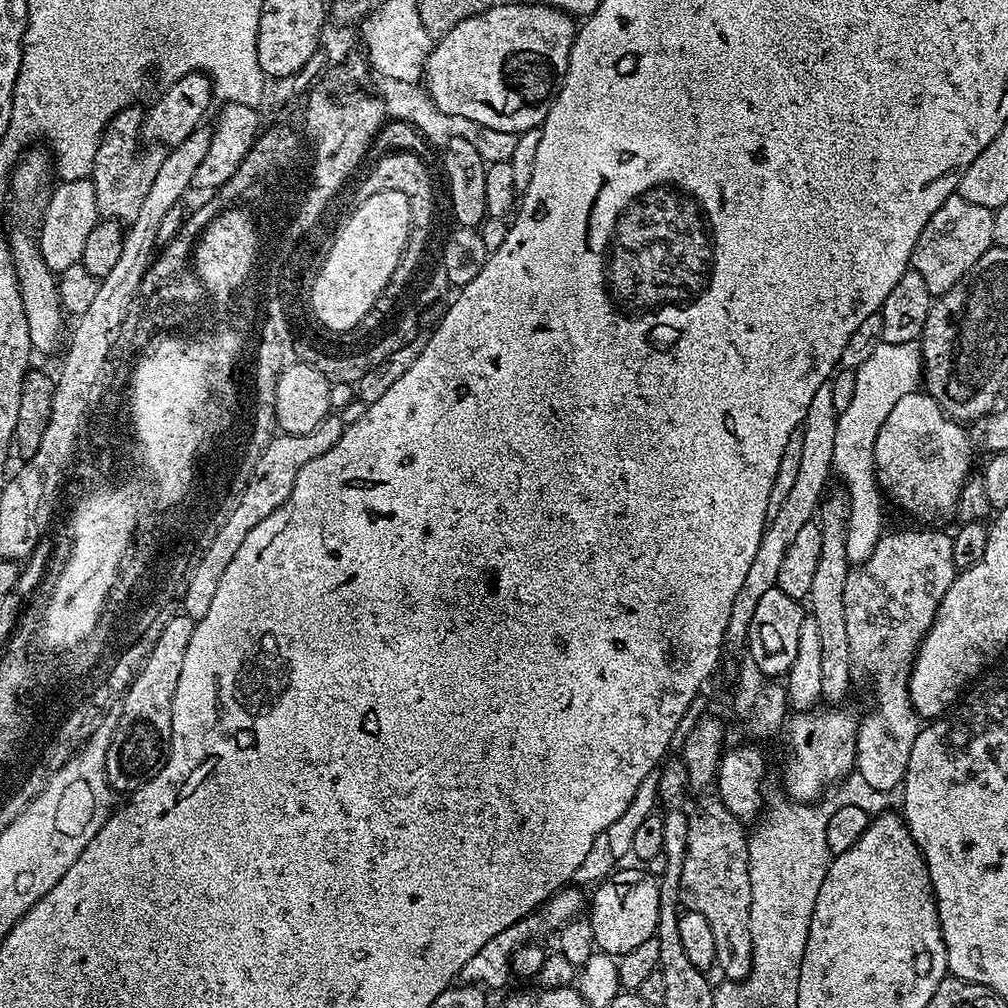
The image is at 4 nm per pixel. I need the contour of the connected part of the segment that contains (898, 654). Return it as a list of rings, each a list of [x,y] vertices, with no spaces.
[[[892,532],[881,535],[870,558],[857,564],[846,578],[844,610],[846,616],[846,639],[850,642],[850,662],[857,677],[868,680],[872,687],[872,709],[859,717],[856,725],[855,771],[866,778],[866,786],[876,794],[892,794],[904,782],[906,766],[910,762],[910,750],[914,738],[922,727],[921,717],[912,706],[908,683],[912,667],[924,636],[930,630],[938,614],[938,606],[950,590],[958,569],[954,566],[954,550],[951,535],[944,532]]]

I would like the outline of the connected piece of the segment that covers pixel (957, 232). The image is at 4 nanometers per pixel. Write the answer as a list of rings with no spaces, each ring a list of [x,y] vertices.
[[[953,194],[934,210],[930,222],[918,234],[918,242],[912,251],[911,271],[922,274],[926,281],[926,290],[930,290],[933,298],[946,294],[982,254],[993,247],[994,212],[986,206],[974,206],[974,202],[966,202],[959,194]]]

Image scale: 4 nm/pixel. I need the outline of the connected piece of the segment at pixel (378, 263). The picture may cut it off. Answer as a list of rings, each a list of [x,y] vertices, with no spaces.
[[[382,190],[382,194],[366,198],[366,202],[354,210],[347,225],[344,232],[336,230],[329,254],[313,280],[310,312],[316,315],[321,324],[319,327],[329,333],[348,332],[358,327],[367,318],[368,311],[379,305],[387,283],[403,257],[414,217],[406,194]]]

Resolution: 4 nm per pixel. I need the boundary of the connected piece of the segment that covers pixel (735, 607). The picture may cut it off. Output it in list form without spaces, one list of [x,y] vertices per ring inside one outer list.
[[[830,383],[818,386],[814,399],[806,410],[806,418],[802,425],[804,437],[802,438],[802,463],[798,466],[798,475],[794,481],[794,487],[790,494],[786,494],[786,502],[778,506],[778,514],[774,514],[767,521],[762,542],[758,542],[758,554],[754,554],[754,562],[750,562],[750,571],[742,581],[742,590],[732,603],[728,625],[724,631],[725,645],[730,649],[740,648],[749,643],[750,622],[754,618],[754,606],[758,606],[758,598],[766,594],[766,590],[776,587],[778,570],[782,567],[782,557],[786,555],[786,549],[790,542],[797,536],[802,526],[813,523],[817,515],[820,501],[826,491],[824,483],[828,475],[833,475],[832,459],[834,458],[834,430],[836,429],[836,417],[838,413],[834,408],[833,395]]]

